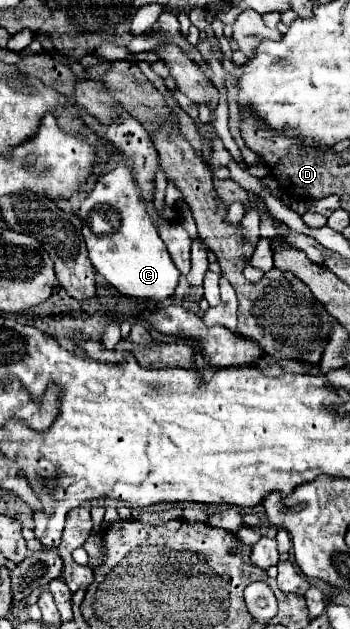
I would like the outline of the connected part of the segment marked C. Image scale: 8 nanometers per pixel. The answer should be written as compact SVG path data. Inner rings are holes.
M128 159L118 161L114 169L110 169L106 175L98 179L94 189L86 195L80 207L80 217L84 221L84 241L88 247L88 257L92 259L92 265L96 271L106 277L110 285L118 289L122 295L138 297L138 299L154 299L154 301L164 301L174 293L178 287L178 277L180 271L172 263L164 241L160 239L154 221L150 219L150 213L146 211L146 205L142 203L140 197L140 187L136 183L132 165ZM96 209L118 209L120 211L120 229L108 235L94 235L92 229L88 227L90 213Z

